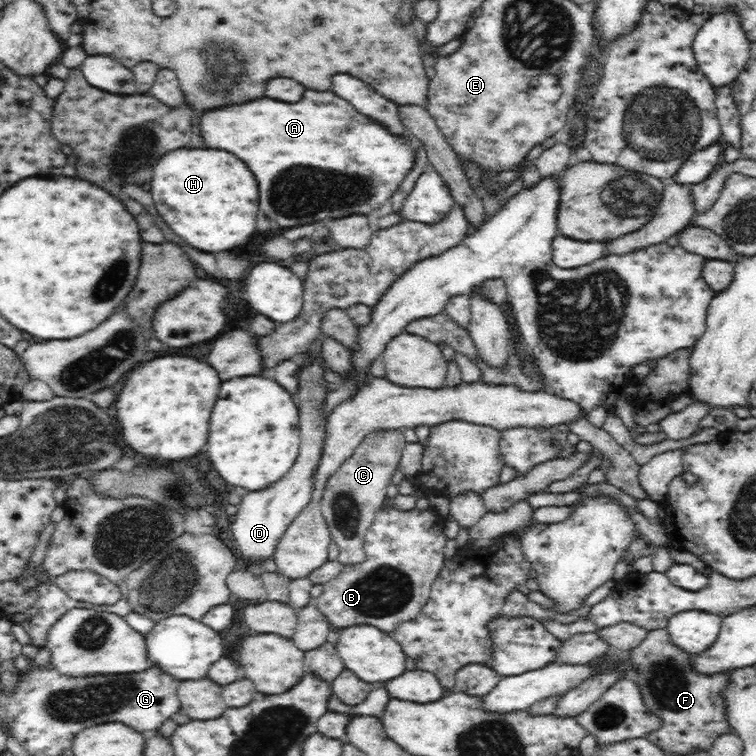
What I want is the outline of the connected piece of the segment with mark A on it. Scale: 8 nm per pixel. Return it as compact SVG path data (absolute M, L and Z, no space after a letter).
M306 90L306 94L304 94L304 98L300 100L300 102L294 102L294 104L286 104L286 102L278 102L278 100L270 100L270 98L258 98L258 100L252 100L252 102L246 102L246 104L240 104L240 106L226 106L226 108L220 108L220 110L212 110L212 112L208 112L208 114L204 114L202 116L202 122L200 122L200 126L202 126L202 136L204 136L204 142L206 142L206 146L208 148L218 148L218 150L228 150L228 152L232 152L232 154L236 154L240 160L244 160L246 164L248 164L248 168L256 174L256 180L258 180L258 184L260 184L260 212L262 214L266 214L268 218L272 218L271 222L273 227L280 229L283 231L292 226L302 226L302 224L312 224L313 222L323 221L324 219L337 219L344 218L350 215L358 215L358 214L370 214L372 210L375 208L380 208L388 198L400 188L400 184L402 184L402 180L406 178L406 174L414 168L414 160L416 160L416 152L414 149L417 147L417 142L413 138L405 138L405 136L395 136L388 127L380 126L380 124L376 124L376 122L372 122L372 120L368 120L368 116L364 116L364 114L360 114L360 112L356 112L356 108L350 104L350 102L346 102L346 100L342 100L342 98L338 98L337 94L332 92L316 92L316 90Z

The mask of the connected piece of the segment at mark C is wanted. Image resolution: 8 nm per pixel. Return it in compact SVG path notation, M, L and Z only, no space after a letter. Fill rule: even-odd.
M390 430L370 434L353 452L353 455L345 460L344 464L334 473L334 476L330 476L330 480L326 481L321 504L322 515L323 519L326 520L327 530L330 531L331 541L338 545L340 549L337 562L343 565L362 564L366 561L367 555L364 551L365 534L372 526L378 510L387 501L388 486L391 485L392 477L402 456L402 450L404 450L407 443L403 433L403 430Z

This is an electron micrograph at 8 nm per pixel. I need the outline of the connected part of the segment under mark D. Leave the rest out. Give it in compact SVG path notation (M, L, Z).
M316 358L300 367L300 390L295 399L299 407L301 427L301 450L288 472L280 482L266 488L265 491L243 494L242 502L237 506L236 520L230 526L236 548L240 556L248 562L270 560L272 554L277 556L277 548L286 528L302 513L302 508L310 503L315 488L315 475L320 456L322 456L322 440L326 438L326 419L324 419L324 402L326 400L326 380L324 379L324 359Z

